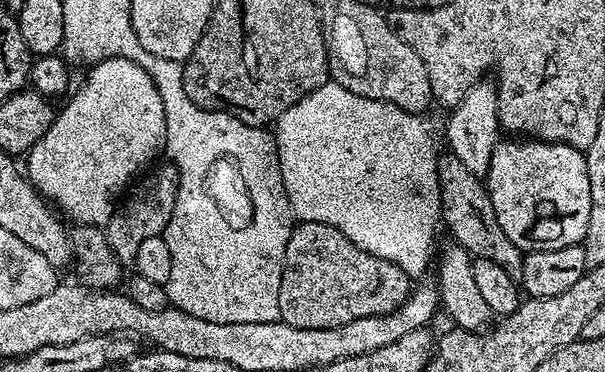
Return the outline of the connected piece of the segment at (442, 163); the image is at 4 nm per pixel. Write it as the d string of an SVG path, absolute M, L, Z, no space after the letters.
M452 152L440 157L437 171L440 182L441 218L444 223L447 222L454 236L452 239L478 259L502 263L503 248L505 249L504 234L499 227L484 181L473 174Z

